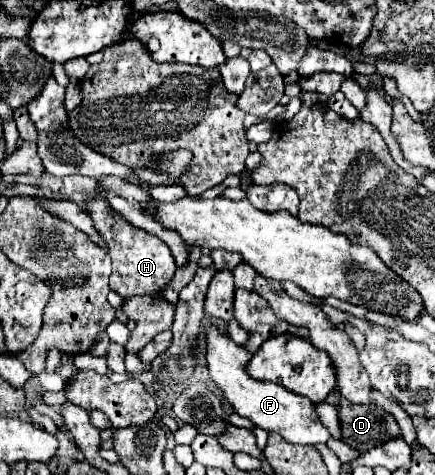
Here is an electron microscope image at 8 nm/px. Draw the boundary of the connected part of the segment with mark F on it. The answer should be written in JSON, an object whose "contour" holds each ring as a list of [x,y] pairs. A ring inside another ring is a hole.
{"contour":[[[207,323],[205,343],[207,343],[209,377],[241,417],[247,417],[253,425],[269,433],[279,433],[289,443],[315,445],[315,443],[325,443],[329,439],[329,431],[317,419],[313,401],[309,401],[307,397],[293,395],[289,393],[289,389],[281,385],[269,381],[255,381],[247,377],[247,363],[251,361],[253,355],[243,345],[233,343],[221,327],[217,327],[215,323]]]}

